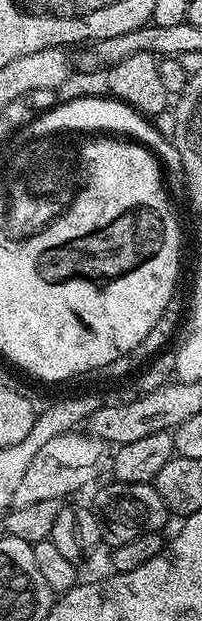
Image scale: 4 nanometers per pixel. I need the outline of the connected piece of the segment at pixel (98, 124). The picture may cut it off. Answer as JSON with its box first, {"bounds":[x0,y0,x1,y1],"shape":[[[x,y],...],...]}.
{"bounds":[24,97,185,193],"shape":[[[76,97],[70,99],[64,103],[59,102],[55,104],[55,107],[50,111],[44,111],[39,115],[34,116],[25,126],[24,133],[27,134],[32,141],[42,141],[57,135],[62,131],[94,131],[90,133],[99,133],[102,135],[115,135],[123,137],[133,142],[138,142],[142,146],[150,150],[161,163],[161,166],[165,169],[164,181],[167,188],[171,191],[178,191],[178,193],[185,190],[185,175],[182,171],[183,162],[180,161],[179,150],[176,149],[173,140],[166,134],[166,136],[153,124],[153,120],[150,120],[147,116],[140,114],[138,111],[132,109],[127,103],[120,102],[113,97]]]}

